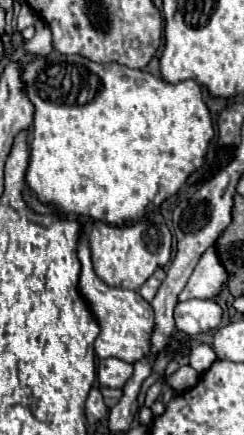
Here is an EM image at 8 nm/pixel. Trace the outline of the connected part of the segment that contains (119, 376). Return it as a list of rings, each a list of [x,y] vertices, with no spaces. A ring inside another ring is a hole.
[[[105,358],[99,360],[97,364],[97,380],[101,386],[107,388],[123,388],[125,382],[131,378],[131,374],[133,366],[117,358]]]

